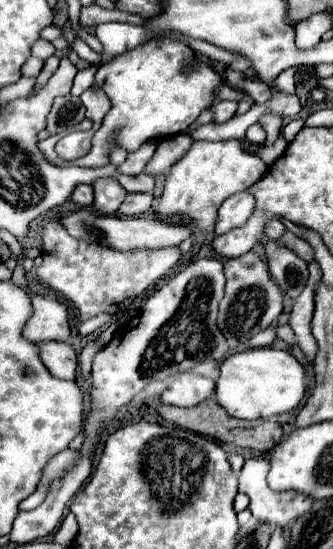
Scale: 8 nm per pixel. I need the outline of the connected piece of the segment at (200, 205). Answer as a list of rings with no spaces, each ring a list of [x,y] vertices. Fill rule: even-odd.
[[[238,138],[232,140],[220,140],[220,142],[194,142],[190,150],[180,158],[166,176],[166,186],[158,204],[160,214],[180,214],[190,216],[196,226],[204,232],[214,232],[216,222],[216,210],[220,204],[232,196],[234,192],[240,192],[252,184],[256,184],[264,172],[266,164],[258,156],[250,156],[244,150],[244,142]]]

